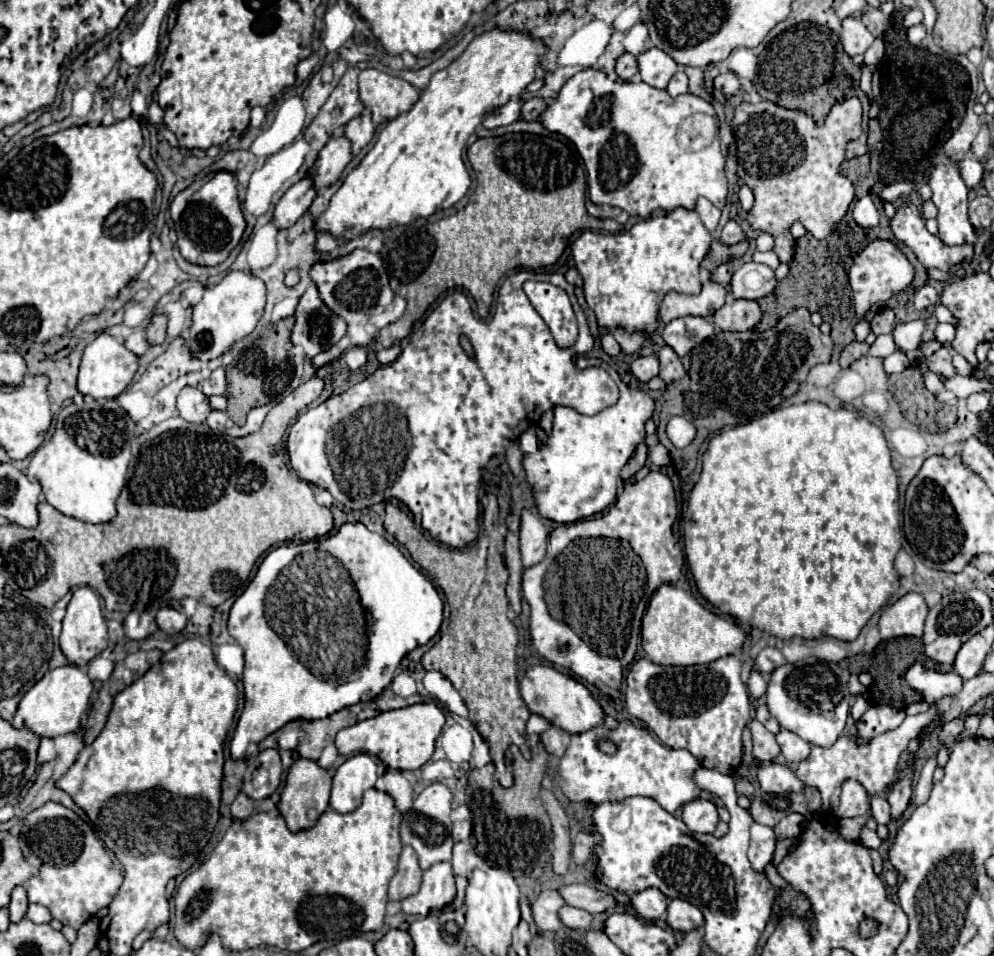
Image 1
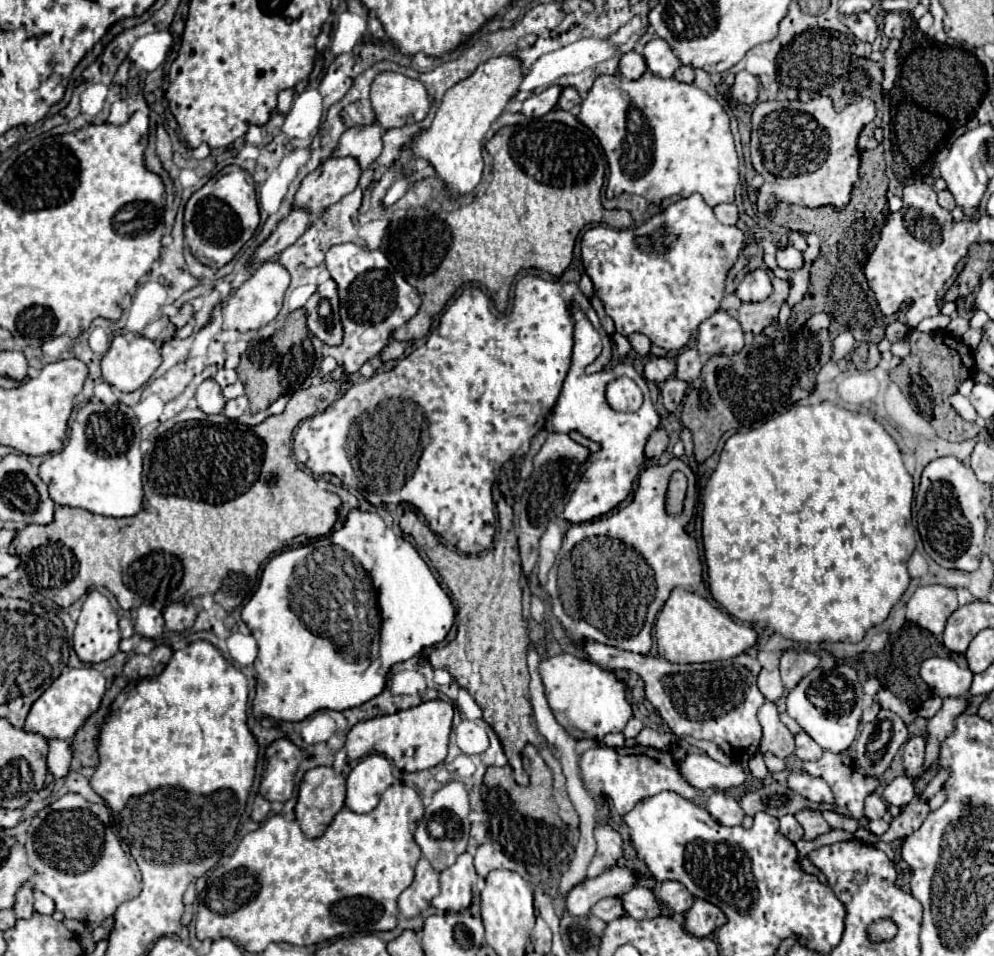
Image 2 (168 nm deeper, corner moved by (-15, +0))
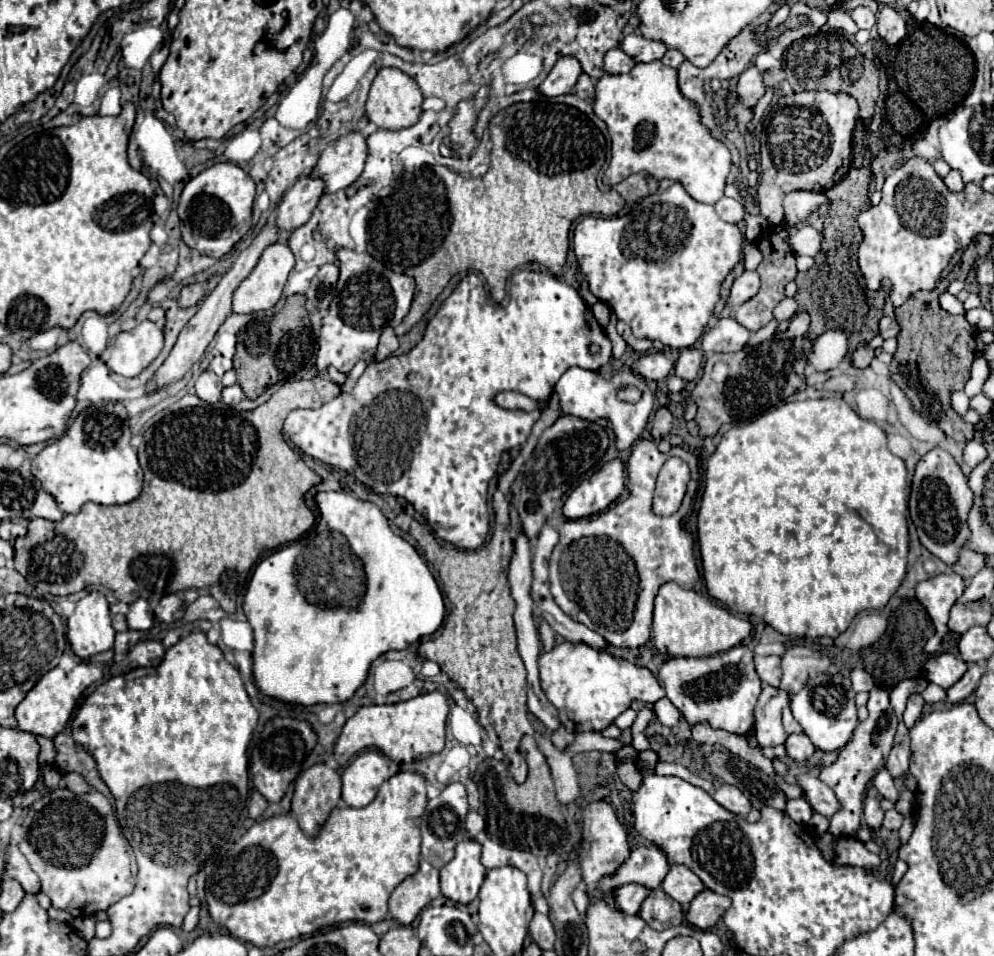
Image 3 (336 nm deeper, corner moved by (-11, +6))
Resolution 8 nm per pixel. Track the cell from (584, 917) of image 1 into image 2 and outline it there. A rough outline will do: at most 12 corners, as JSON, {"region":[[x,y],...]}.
{"region":[[619,897],[595,903],[589,915],[609,923],[625,915]]}

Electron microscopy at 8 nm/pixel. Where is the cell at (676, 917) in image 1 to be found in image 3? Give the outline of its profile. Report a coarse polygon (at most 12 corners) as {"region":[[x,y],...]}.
{"region":[[705,889],[691,901],[687,921],[699,929],[719,923],[729,897]]}

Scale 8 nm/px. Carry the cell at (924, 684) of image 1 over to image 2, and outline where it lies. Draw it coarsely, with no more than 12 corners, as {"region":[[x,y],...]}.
{"region":[[953,659],[921,663],[921,679],[939,697],[963,697],[973,673]]}

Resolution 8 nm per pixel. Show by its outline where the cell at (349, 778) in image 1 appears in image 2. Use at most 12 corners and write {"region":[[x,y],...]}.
{"region":[[367,755],[346,780],[345,807],[369,813],[394,782],[383,755]]}

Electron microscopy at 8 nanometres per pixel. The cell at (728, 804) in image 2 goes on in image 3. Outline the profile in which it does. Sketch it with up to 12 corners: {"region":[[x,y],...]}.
{"region":[[721,785],[713,799],[747,817],[751,801],[735,787]]}

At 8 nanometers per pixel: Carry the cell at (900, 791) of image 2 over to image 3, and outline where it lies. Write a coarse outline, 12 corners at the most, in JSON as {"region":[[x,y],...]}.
{"region":[[899,723],[887,769],[905,777],[909,769],[909,729]]}

